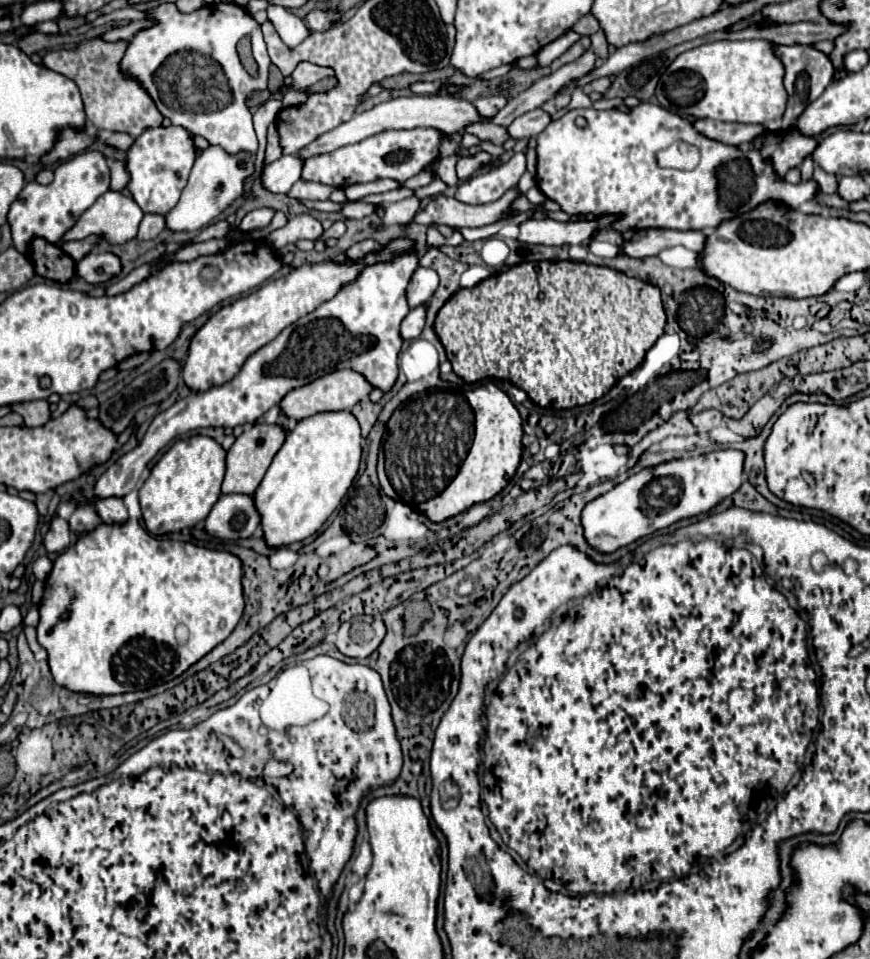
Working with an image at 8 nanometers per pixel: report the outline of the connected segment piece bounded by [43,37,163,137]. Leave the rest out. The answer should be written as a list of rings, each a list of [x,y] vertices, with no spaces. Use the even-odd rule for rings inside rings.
[[[93,37],[81,41],[75,49],[49,51],[47,55],[43,55],[43,65],[75,81],[75,85],[81,91],[87,123],[103,131],[123,131],[131,137],[139,137],[147,127],[159,127],[163,115],[159,113],[143,85],[121,71],[121,57],[125,55],[127,47],[129,41],[109,43],[103,41],[101,37]]]

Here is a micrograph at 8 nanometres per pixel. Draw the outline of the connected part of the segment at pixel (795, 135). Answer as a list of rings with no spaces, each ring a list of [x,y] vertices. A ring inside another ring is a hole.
[[[791,131],[779,145],[777,149],[769,155],[769,161],[773,165],[773,171],[777,173],[779,179],[783,179],[783,175],[793,169],[799,167],[801,161],[817,147],[817,139],[813,137],[805,137],[799,131]]]

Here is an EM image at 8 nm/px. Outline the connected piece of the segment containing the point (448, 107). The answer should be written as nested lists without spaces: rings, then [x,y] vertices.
[[[409,95],[409,97],[395,97],[389,99],[385,103],[375,105],[373,109],[367,109],[363,113],[353,115],[351,121],[331,129],[329,133],[317,137],[311,145],[303,147],[299,151],[299,157],[307,159],[311,155],[319,155],[319,153],[329,153],[335,151],[343,145],[351,145],[351,143],[359,143],[365,137],[373,137],[377,133],[383,133],[385,129],[417,129],[417,127],[431,127],[437,129],[441,133],[447,135],[455,135],[457,131],[461,131],[465,125],[473,123],[473,121],[485,121],[483,117],[477,115],[473,103],[465,101],[465,99],[455,99],[449,95]]]

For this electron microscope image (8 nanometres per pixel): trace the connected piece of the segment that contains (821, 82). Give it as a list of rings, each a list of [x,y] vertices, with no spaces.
[[[773,43],[773,53],[781,59],[781,63],[785,67],[783,85],[787,89],[787,93],[789,93],[789,101],[787,101],[787,111],[785,111],[785,115],[781,119],[781,129],[789,131],[793,127],[795,119],[803,113],[803,109],[811,101],[815,101],[825,91],[825,87],[833,81],[835,67],[829,61],[829,55],[815,49],[813,45],[775,45]]]

